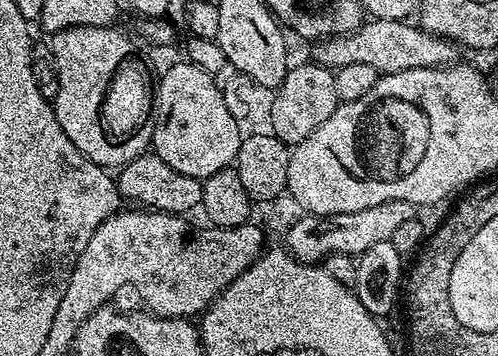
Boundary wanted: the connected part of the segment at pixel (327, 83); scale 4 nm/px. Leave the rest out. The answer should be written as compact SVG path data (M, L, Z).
M307 63L308 65L293 64L288 70L288 74L282 79L282 83L272 94L270 105L270 121L268 129L280 140L281 143L289 147L295 147L302 143L330 115L334 115L338 104L336 92L334 91L335 72L324 68L323 65Z

